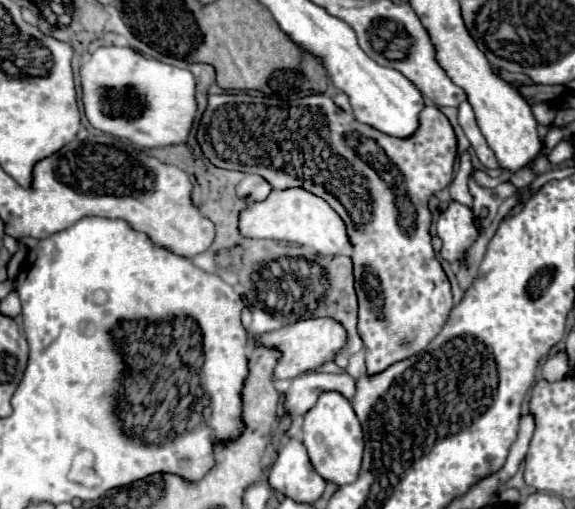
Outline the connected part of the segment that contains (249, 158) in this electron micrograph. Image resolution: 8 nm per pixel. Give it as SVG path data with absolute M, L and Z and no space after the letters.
M247 94L209 96L197 140L203 154L219 168L263 176L275 190L305 188L317 194L343 218L353 244L355 290L359 298L359 336L367 350L367 372L377 374L407 356L413 356L439 334L451 308L451 286L435 258L429 226L429 198L453 180L457 136L447 116L437 106L427 106L419 118L419 130L411 138L393 138L365 126L353 114L341 112L331 98L313 94L301 100L279 100Z

